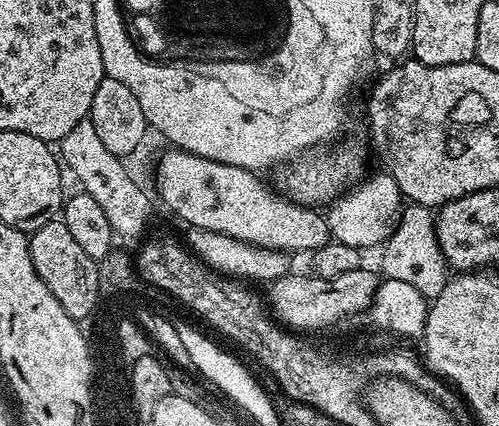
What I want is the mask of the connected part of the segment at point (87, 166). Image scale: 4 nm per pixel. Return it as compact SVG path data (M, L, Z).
M89 120L74 124L66 136L58 144L58 158L65 166L72 168L82 179L84 193L94 196L102 212L108 210L106 220L112 218L110 226L116 230L124 230L124 234L136 234L136 230L149 229L148 221L152 218L152 202L148 194L128 175L125 164L119 157L113 155L94 130L94 124Z

